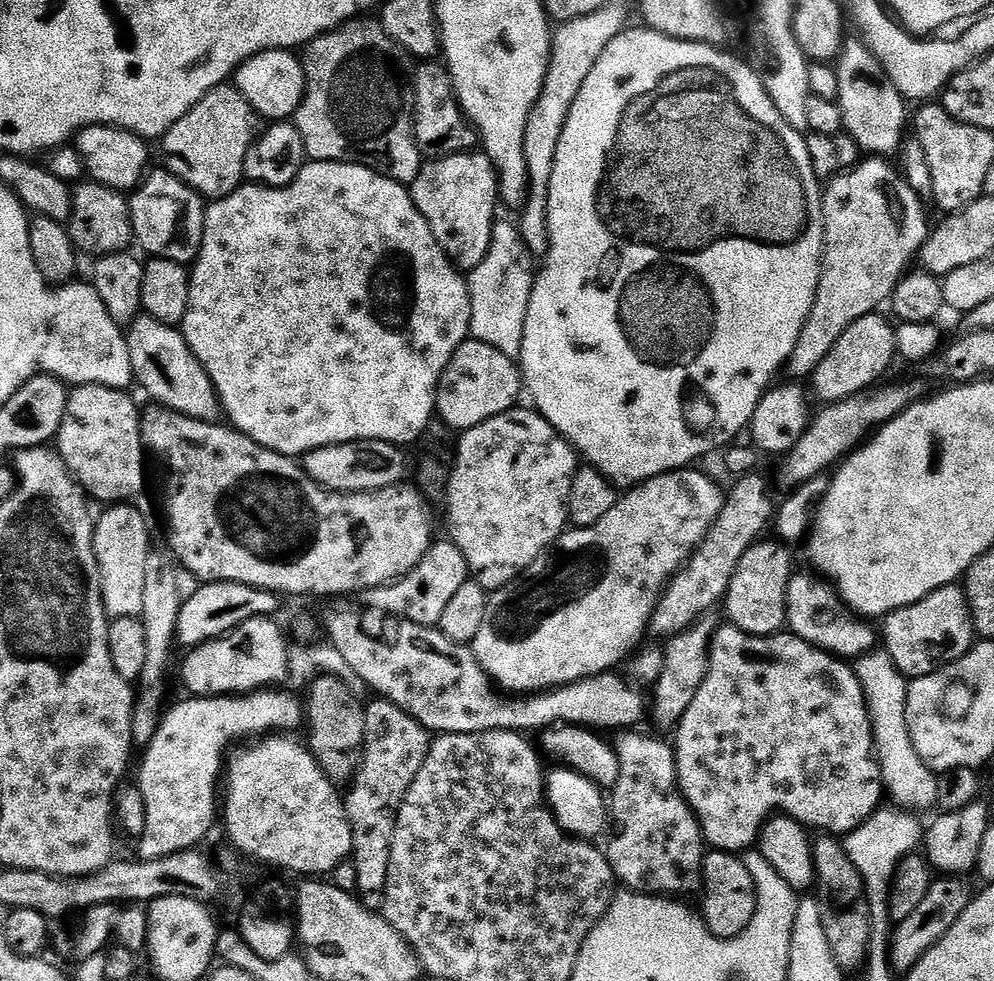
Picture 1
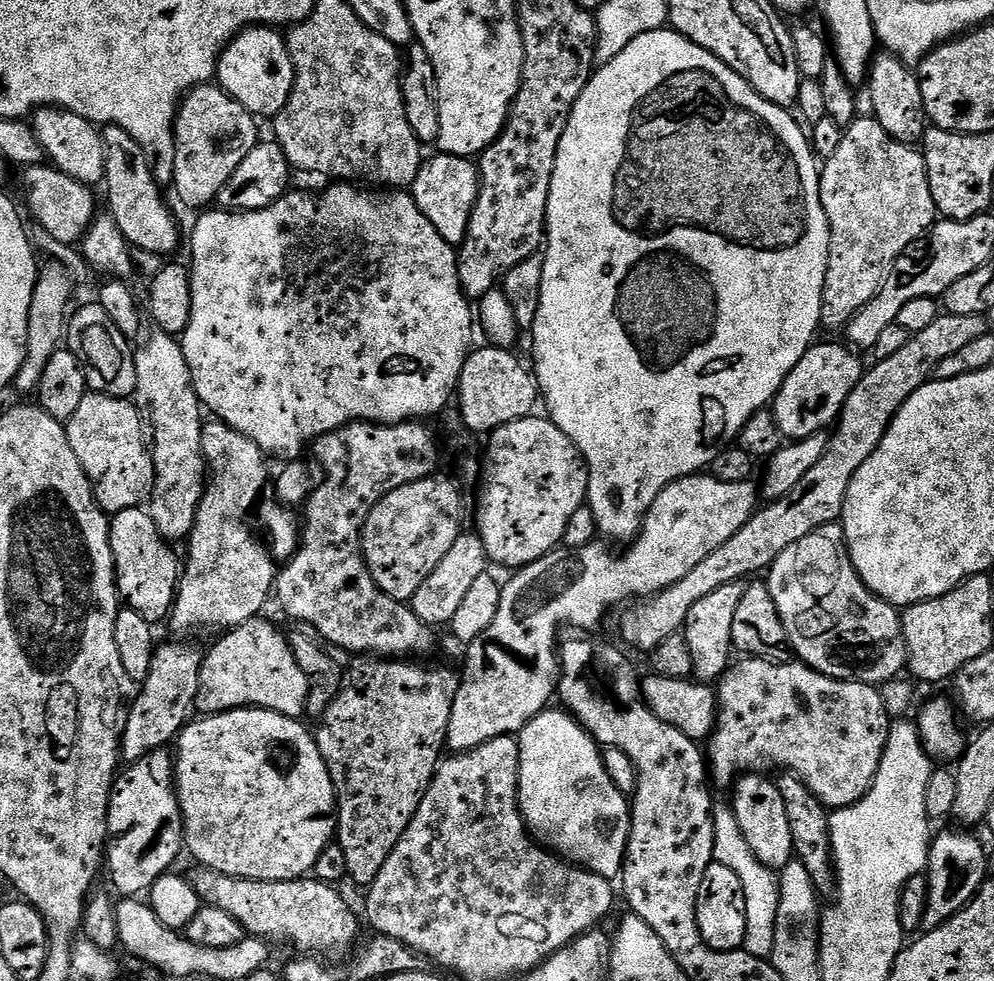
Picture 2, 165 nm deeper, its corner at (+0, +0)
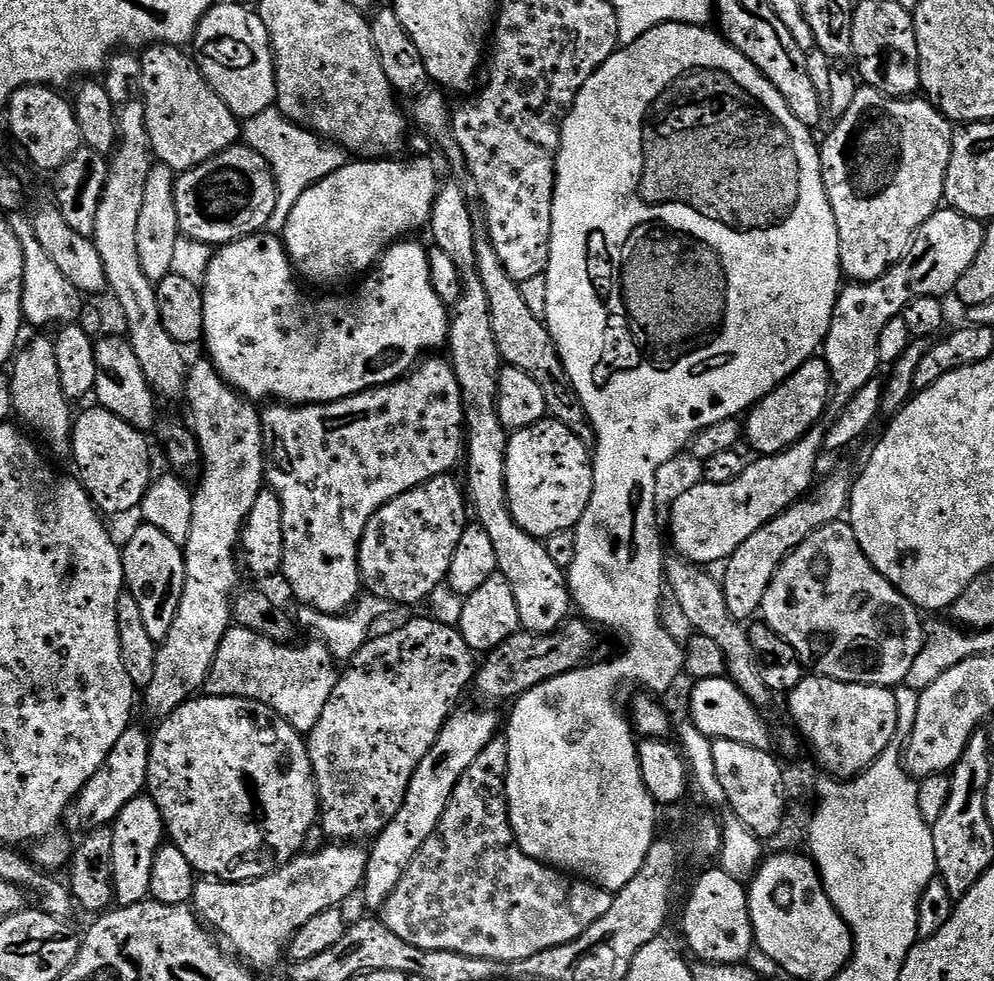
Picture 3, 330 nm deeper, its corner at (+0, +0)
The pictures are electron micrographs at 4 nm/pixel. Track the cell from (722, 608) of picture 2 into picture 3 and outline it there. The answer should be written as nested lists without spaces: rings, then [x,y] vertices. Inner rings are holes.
[[[836,468],[824,481],[822,480],[819,481],[820,489],[818,484],[807,498],[797,500],[782,514],[766,522],[766,526],[754,530],[754,534],[750,534],[750,538],[746,538],[746,542],[742,542],[742,546],[738,546],[738,550],[734,550],[734,554],[728,557],[723,565],[725,568],[722,587],[726,598],[726,610],[736,620],[751,621],[751,616],[760,612],[762,602],[766,598],[766,590],[776,577],[776,572],[784,559],[810,534],[814,534],[826,524],[834,523],[847,513],[848,499],[852,497],[853,473],[848,473],[844,468]]]

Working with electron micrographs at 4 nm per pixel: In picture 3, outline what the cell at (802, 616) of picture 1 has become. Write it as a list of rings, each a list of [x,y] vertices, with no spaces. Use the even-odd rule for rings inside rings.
[[[843,519],[810,534],[784,559],[766,590],[760,612],[763,623],[800,655],[801,664],[815,675],[851,684],[873,684],[890,689],[903,685],[924,641],[925,621],[920,620],[921,609],[915,608],[868,561],[862,546],[858,546],[858,538],[854,538],[852,525]]]

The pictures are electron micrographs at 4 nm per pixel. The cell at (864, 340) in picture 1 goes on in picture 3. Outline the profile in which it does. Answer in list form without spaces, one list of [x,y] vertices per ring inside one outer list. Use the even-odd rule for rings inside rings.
[[[823,359],[807,360],[798,371],[786,377],[770,395],[762,397],[747,413],[746,423],[742,428],[746,444],[748,440],[749,446],[760,456],[773,456],[776,452],[783,452],[784,449],[791,448],[810,429],[821,423],[820,415],[823,414],[828,400],[830,404],[832,389],[832,379]]]

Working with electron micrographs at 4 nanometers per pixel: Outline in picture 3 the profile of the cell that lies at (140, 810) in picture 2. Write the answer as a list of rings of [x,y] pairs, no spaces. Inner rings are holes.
[[[141,794],[138,798],[126,802],[126,806],[122,806],[122,810],[116,815],[111,829],[114,834],[112,891],[115,903],[120,906],[140,904],[149,899],[152,863],[166,840],[164,819],[151,796]]]

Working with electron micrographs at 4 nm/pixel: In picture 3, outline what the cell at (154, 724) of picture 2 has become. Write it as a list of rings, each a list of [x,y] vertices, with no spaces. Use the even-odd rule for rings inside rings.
[[[136,727],[127,728],[122,738],[114,742],[114,750],[110,750],[106,762],[96,771],[94,778],[86,782],[84,789],[64,811],[63,823],[69,833],[83,834],[103,824],[111,825],[116,815],[122,810],[122,806],[126,806],[126,802],[141,796],[147,789],[152,742],[147,731],[144,733],[142,729]]]

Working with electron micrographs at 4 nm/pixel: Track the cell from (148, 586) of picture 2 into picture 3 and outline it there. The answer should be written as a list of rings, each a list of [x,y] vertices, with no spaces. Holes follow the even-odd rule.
[[[141,523],[139,527],[122,544],[124,583],[134,602],[138,602],[150,638],[159,642],[166,638],[166,634],[170,634],[174,614],[178,614],[178,602],[182,602],[184,549],[154,526]]]

